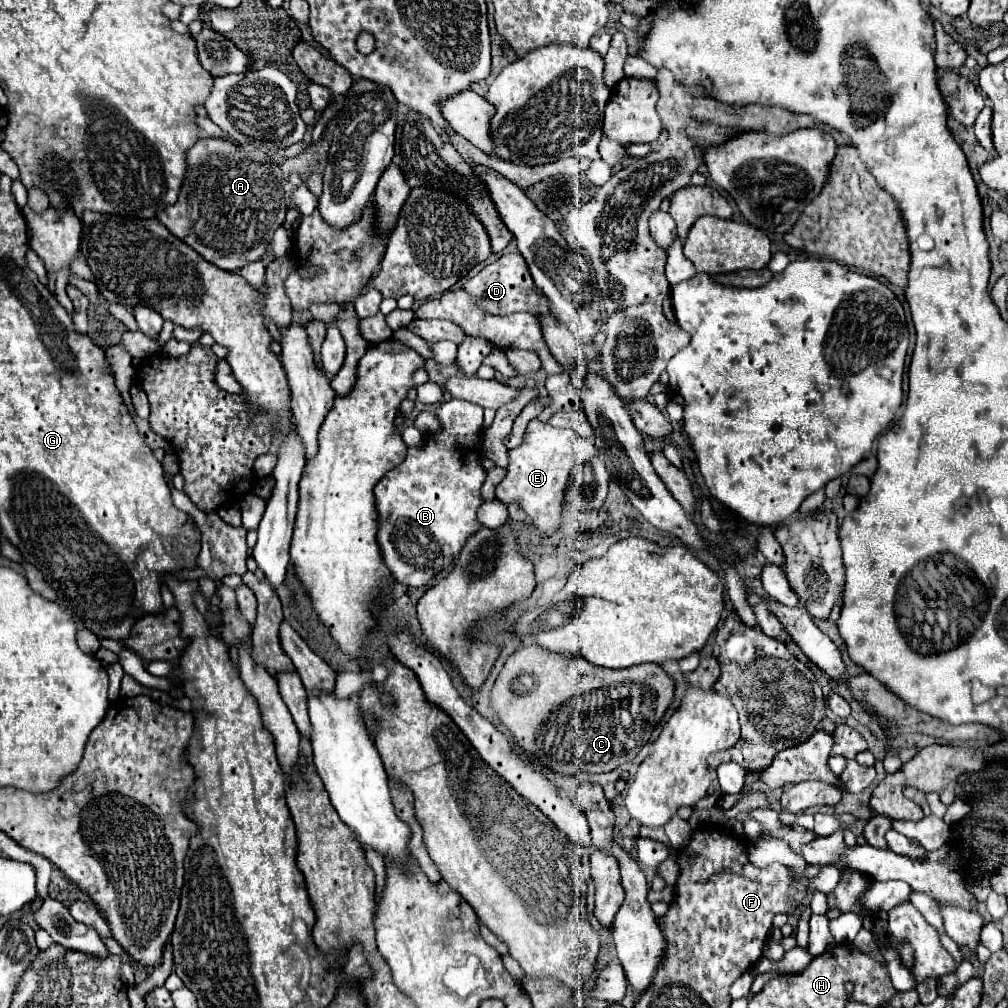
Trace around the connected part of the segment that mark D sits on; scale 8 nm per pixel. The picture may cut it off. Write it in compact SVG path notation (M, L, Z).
M503 254L497 262L487 264L477 276L473 276L463 290L471 294L473 302L489 314L503 316L503 314L513 314L513 312L529 312L535 316L545 316L549 314L549 304L547 298L543 298L541 290L535 286L527 262L521 258L521 254Z

